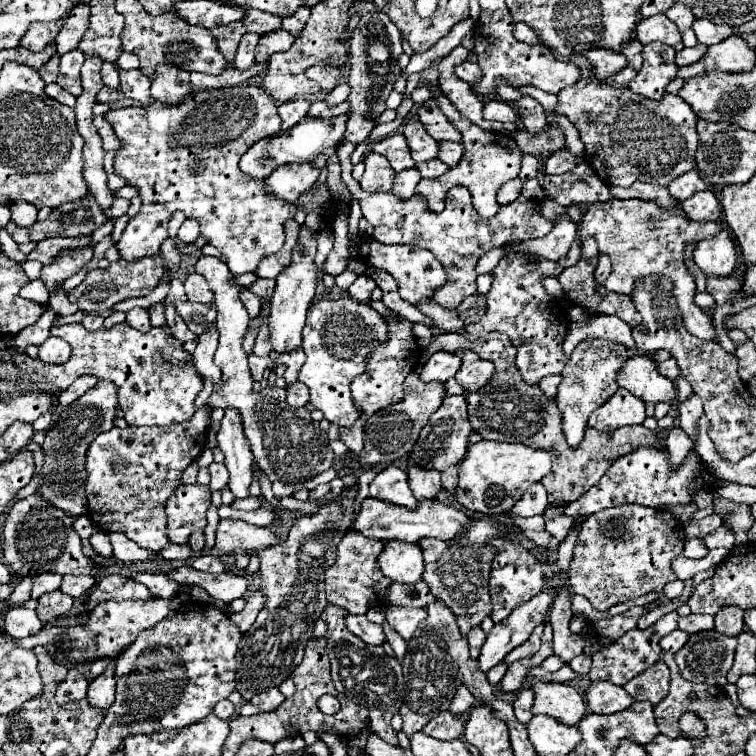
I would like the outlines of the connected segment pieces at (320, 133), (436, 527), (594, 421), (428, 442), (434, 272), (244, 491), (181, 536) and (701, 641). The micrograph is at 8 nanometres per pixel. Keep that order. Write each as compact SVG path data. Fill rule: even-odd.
M339 115L330 119L316 119L313 117L305 117L299 125L291 127L285 133L279 135L271 135L267 139L257 141L239 161L239 169L251 177L251 179L267 179L279 165L287 165L287 163L311 163L317 155L323 155L327 149L331 147L339 147L339 143L343 141L343 133L345 133L345 123L347 123L347 115Z
M367 497L361 505L359 517L353 527L361 531L365 537L379 539L379 541L389 541L391 537L407 543L417 543L423 537L435 537L447 541L465 531L467 519L469 517L465 513L453 509L451 505L443 505L441 501L419 501L417 509L411 511L399 505L387 505L387 501L375 501L373 497Z
M617 389L611 401L603 403L589 417L589 427L599 431L613 431L625 425L639 425L645 421L645 403L627 389Z
M467 395L445 397L441 407L431 415L429 423L421 429L421 435L411 451L411 459L419 467L443 471L449 465L459 463L467 453L467 435L471 433L471 425L467 419Z
M369 237L369 239L361 239L357 243L357 253L365 265L387 271L397 281L399 295L413 305L425 297L431 297L433 289L437 289L439 285L445 283L445 271L443 271L441 263L427 249L413 247L413 245L383 245Z
M235 409L225 411L221 429L217 433L217 447L223 451L225 467L229 469L229 489L233 491L233 495L239 491L239 499L249 497L249 485L253 477L253 453L243 435L241 415Z
M179 485L167 501L167 537L171 543L187 543L191 531L201 531L207 523L205 513L211 505L211 491L205 485Z
M715 629L689 635L687 645L675 653L681 677L693 683L725 687L735 647L737 637L727 637Z

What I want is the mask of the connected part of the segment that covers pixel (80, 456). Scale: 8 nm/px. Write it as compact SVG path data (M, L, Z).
M97 381L93 389L89 389L83 397L73 401L65 411L61 421L47 431L43 449L45 449L45 465L41 471L41 495L55 507L63 509L71 517L79 517L87 513L87 497L85 497L85 451L95 435L109 431L113 427L115 409L119 407L119 395L111 381Z

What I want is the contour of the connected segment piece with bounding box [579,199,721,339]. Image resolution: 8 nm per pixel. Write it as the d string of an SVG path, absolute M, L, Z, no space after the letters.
M609 199L605 203L595 203L587 209L579 223L579 237L595 237L599 253L607 255L613 263L613 273L609 275L609 289L617 293L631 295L635 291L635 281L645 277L667 277L673 281L673 295L677 299L683 325L699 339L715 339L715 329L711 317L695 305L695 277L687 267L685 249L687 245L697 245L699 241L713 237L721 231L719 221L689 221L681 209L659 209L655 201L643 199Z

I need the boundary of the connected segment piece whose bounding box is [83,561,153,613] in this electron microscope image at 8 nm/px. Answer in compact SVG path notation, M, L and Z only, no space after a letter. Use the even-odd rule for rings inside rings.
M93 561L93 573L95 575L95 587L89 595L89 599L83 603L85 611L89 613L95 609L95 605L101 605L103 601L125 601L125 599L137 599L137 601L149 601L153 595L149 589L141 583L135 583L119 573L111 573L107 567Z

